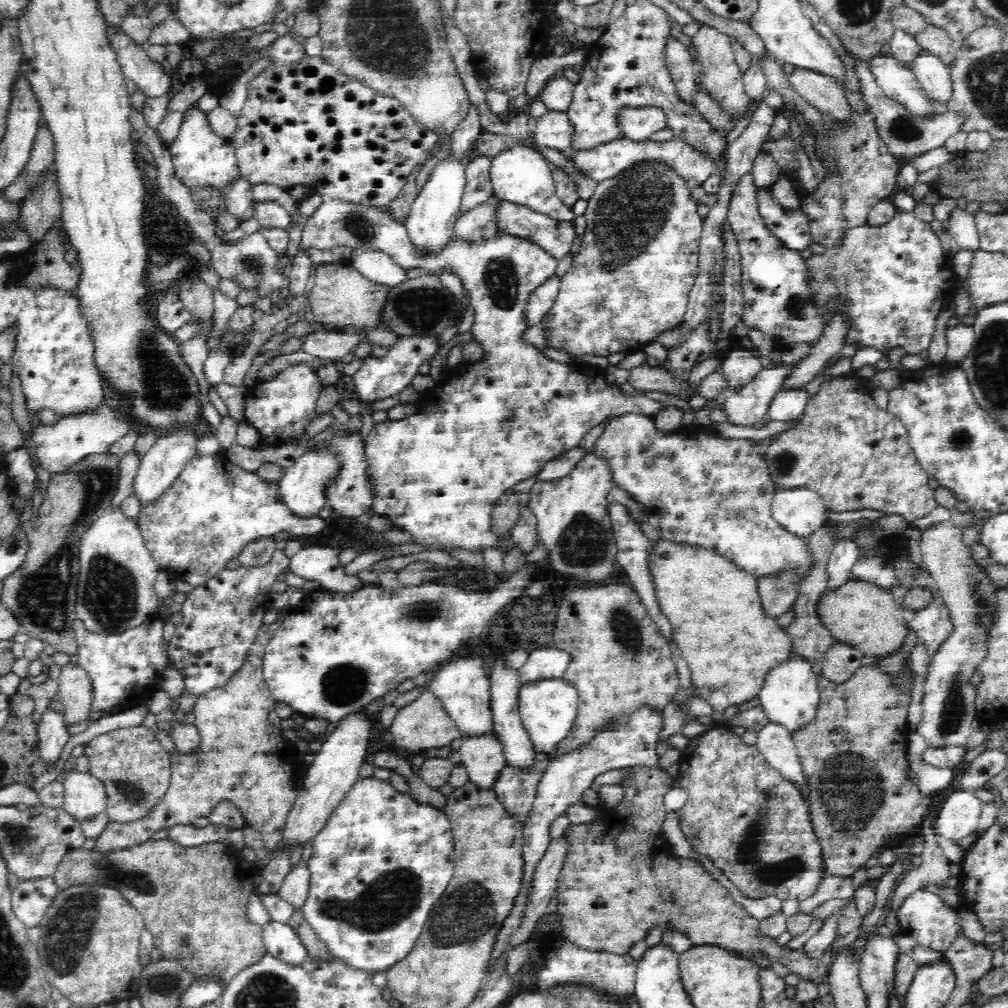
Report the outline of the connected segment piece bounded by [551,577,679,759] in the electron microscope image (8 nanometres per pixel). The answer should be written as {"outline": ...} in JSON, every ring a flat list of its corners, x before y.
{"outline":[[612,577,605,581,592,582,588,588,570,590,560,604,555,624,553,647,569,656,563,679,578,691,579,705,574,724,568,736,560,742,559,750,551,756,552,759,582,746,584,741,592,738,606,721,616,715,631,713,640,703,663,710,676,694,679,674,671,657,668,640,658,632,644,603,630,585,620,584,616,577]]}

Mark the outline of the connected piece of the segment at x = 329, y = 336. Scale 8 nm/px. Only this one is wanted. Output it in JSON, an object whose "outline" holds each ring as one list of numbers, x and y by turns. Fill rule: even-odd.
{"outline":[[326,331,316,332,302,339,302,350,308,354,327,359,329,363,340,360,358,350,362,338,357,333]]}

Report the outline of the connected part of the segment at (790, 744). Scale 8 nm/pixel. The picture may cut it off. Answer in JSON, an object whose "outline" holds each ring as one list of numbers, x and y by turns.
{"outline":[[768,723,756,731,756,749,770,767,779,770,783,778,793,780,803,792,807,802,808,789,804,783,802,767,798,761,798,750,791,734,776,723]]}

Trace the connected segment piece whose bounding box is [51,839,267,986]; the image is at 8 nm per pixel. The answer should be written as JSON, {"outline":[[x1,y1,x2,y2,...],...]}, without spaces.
{"outline":[[158,839,122,850,96,851,93,848,68,851,51,876,58,891,79,885,108,886,118,891,140,913,145,929,152,935,153,945,160,950,164,960,182,964,196,977,216,973,224,979,226,986,235,974,267,952,261,927,246,918,248,896,256,890,254,878,246,873,250,866,251,861,245,859,240,850,224,843,209,842,184,848,168,839]]}

